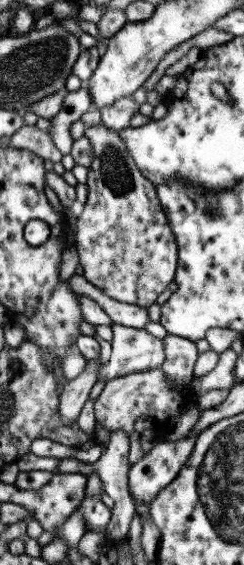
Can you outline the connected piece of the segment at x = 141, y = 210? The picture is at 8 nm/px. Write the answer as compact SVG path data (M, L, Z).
M103 124L86 126L83 135L88 138L94 157L87 172L86 201L82 213L76 215L78 224L72 246L76 248L82 276L106 296L140 307L154 303L158 294L173 281L177 268L177 244L162 213L155 186L136 168L124 141L116 131Z

